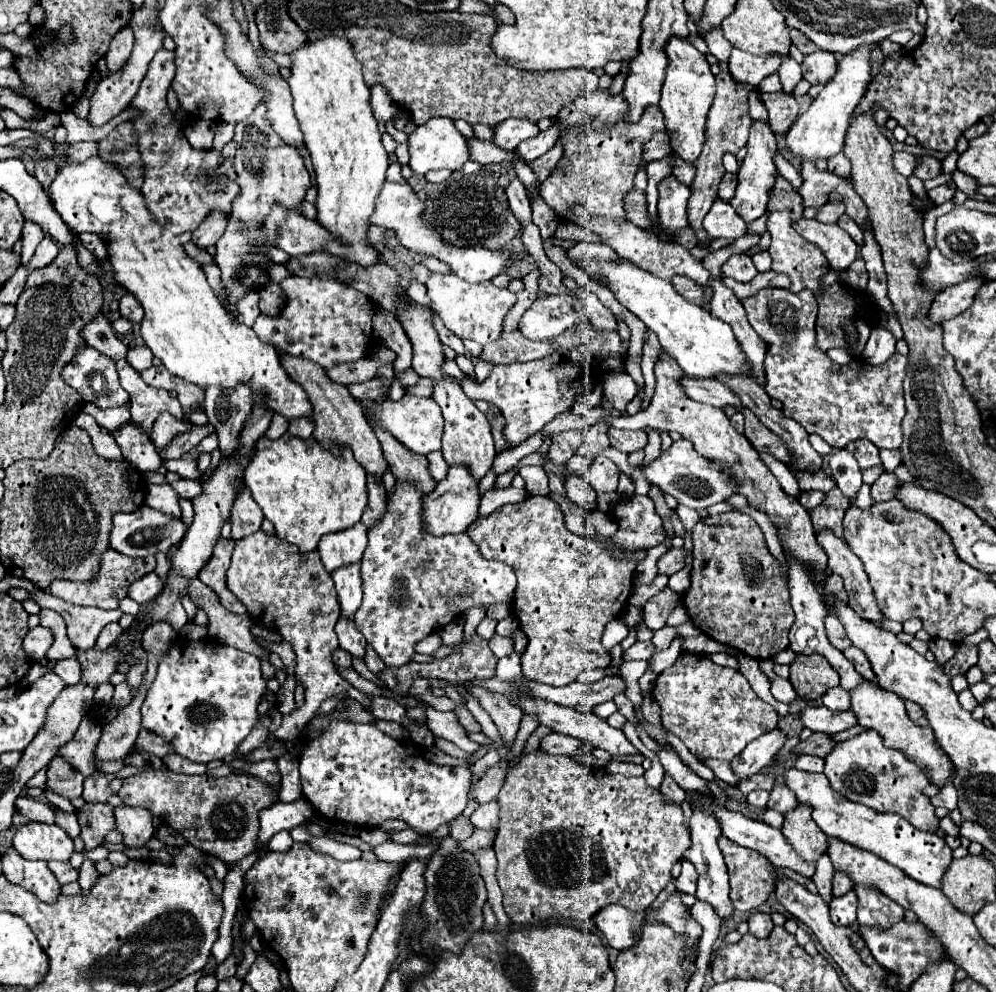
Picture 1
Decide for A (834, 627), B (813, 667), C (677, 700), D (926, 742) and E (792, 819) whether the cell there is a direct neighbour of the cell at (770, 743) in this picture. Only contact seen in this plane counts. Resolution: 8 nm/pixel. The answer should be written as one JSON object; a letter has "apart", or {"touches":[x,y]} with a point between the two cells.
{"A":"apart","B":"apart","C":{"touches":[751,741]},"D":"apart","E":"apart"}

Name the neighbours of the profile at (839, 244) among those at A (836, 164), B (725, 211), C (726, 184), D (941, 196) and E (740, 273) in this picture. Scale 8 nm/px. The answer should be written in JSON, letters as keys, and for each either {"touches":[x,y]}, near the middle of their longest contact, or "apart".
{"A":"apart","B":"apart","C":"apart","D":"apart","E":"apart"}

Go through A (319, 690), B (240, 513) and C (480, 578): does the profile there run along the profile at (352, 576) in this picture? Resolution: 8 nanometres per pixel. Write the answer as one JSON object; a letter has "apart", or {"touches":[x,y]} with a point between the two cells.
{"A":{"touches":[336,594]},"B":"apart","C":{"touches":[362,591]}}

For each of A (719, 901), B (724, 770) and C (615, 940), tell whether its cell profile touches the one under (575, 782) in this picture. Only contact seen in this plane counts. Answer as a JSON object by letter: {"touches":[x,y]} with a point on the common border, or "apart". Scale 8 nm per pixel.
{"A":{"touches":[690,841]},"B":"apart","C":{"touches":[621,906]}}

